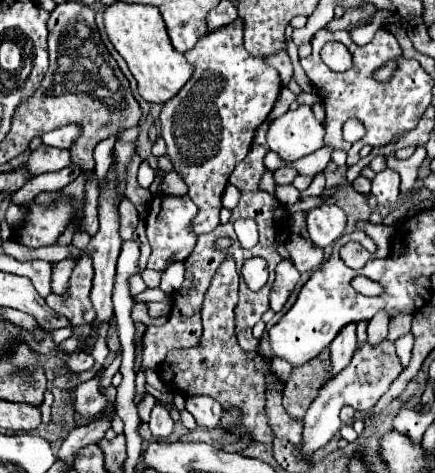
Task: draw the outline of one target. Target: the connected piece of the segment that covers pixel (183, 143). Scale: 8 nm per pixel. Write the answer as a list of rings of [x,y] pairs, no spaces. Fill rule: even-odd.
[[[241,18],[235,22],[221,26],[209,34],[205,34],[197,46],[185,52],[185,60],[193,64],[191,80],[169,100],[163,104],[161,110],[161,136],[167,142],[167,156],[173,162],[173,170],[185,180],[189,188],[189,198],[199,208],[197,216],[191,222],[191,230],[195,234],[211,232],[219,226],[219,210],[221,210],[221,196],[225,192],[227,180],[235,166],[245,158],[253,144],[253,134],[263,124],[263,120],[273,110],[273,104],[281,92],[279,72],[267,66],[261,58],[251,56],[243,48],[243,26]]]

